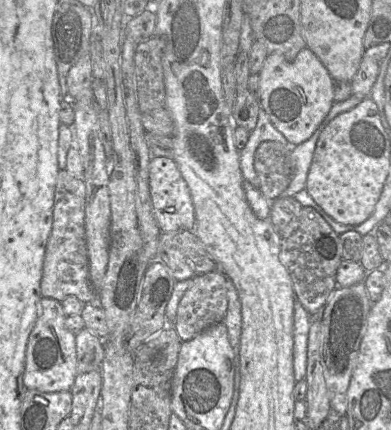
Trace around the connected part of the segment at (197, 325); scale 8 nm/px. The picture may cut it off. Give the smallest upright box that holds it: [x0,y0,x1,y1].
[174,269,228,342]

